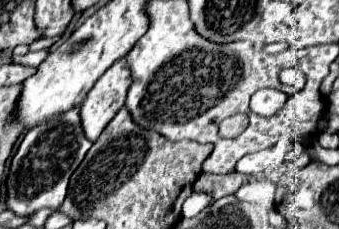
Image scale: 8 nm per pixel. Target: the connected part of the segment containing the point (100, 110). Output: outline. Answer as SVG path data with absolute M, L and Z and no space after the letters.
M121 58L89 90L87 98L81 104L81 124L85 136L91 142L99 138L107 122L125 104L125 96L131 82L133 78L131 78L131 70L127 68L127 58Z

